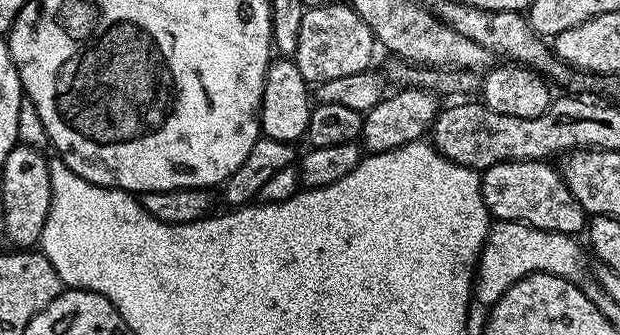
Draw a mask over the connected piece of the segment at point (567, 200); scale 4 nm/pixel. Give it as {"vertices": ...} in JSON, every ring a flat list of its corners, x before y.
{"vertices":[[515,160,500,162,491,168,480,171,481,191,490,215,503,222,525,222,547,232,559,232,577,236,586,229,585,209,571,196,571,188,561,179,560,169,556,165,542,160]]}

